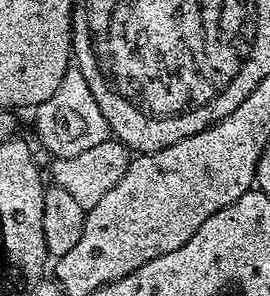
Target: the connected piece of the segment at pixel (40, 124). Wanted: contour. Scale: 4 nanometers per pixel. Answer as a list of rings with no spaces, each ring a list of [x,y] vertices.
[[[79,67],[67,68],[57,93],[34,108],[35,131],[52,158],[75,157],[110,138],[110,127]]]

